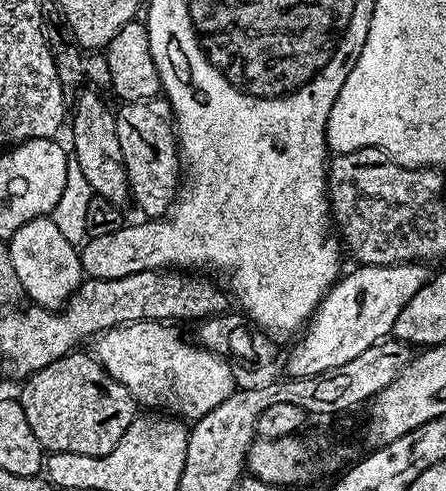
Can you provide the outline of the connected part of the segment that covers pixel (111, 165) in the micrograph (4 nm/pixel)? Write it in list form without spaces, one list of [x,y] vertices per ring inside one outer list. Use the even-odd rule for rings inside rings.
[[[83,90],[78,93],[79,101],[75,104],[75,117],[72,120],[70,117],[69,120],[69,128],[71,124],[69,148],[77,158],[78,164],[81,165],[85,178],[89,178],[92,193],[123,206],[128,203],[129,189],[125,162],[121,154],[121,142],[117,142],[115,112],[95,92],[98,91]]]

